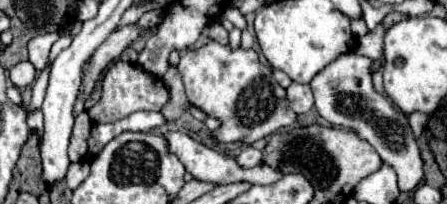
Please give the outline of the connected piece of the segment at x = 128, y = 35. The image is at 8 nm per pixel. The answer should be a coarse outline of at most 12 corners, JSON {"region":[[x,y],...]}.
{"region":[[135,25],[111,33],[83,69],[87,99],[103,69],[139,37]]}

